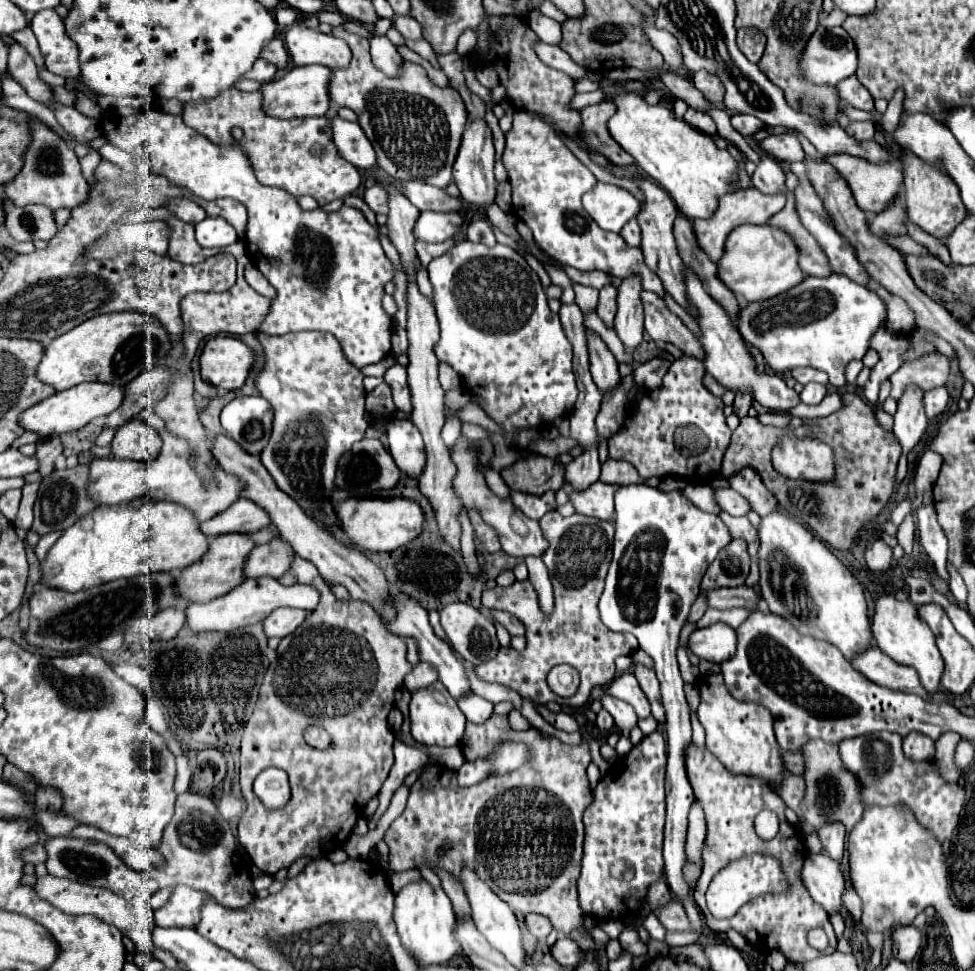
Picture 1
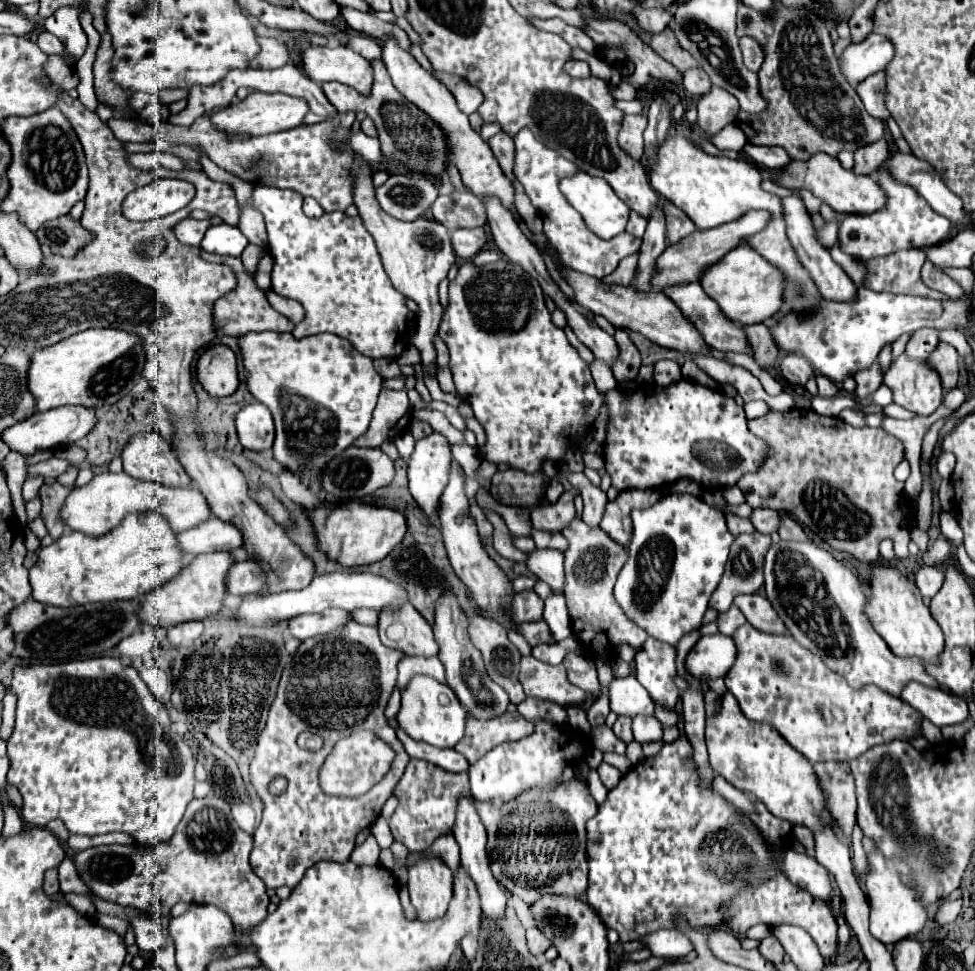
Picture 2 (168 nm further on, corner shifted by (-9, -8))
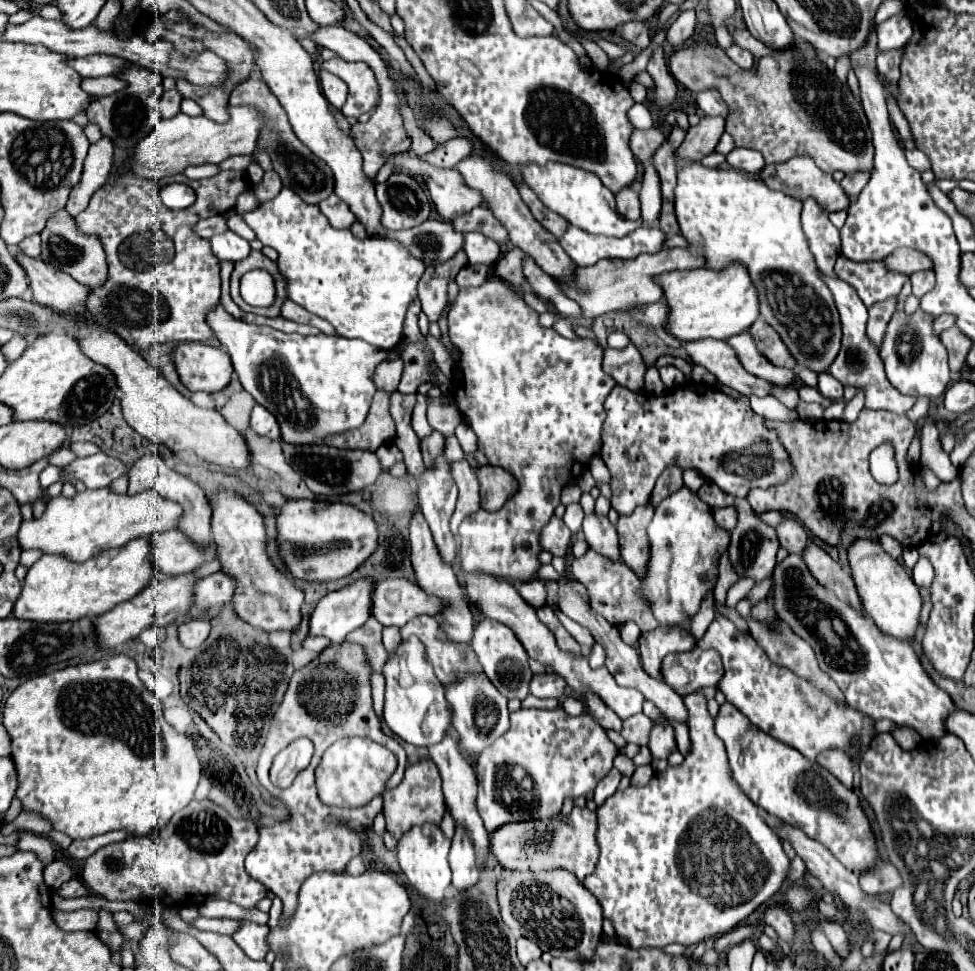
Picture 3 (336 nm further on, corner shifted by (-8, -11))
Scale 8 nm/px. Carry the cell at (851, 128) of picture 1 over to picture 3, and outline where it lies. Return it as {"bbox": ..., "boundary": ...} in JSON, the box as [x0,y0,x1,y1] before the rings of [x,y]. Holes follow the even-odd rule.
{"bbox":[841,172,869,200],"boundary":[[[861,172],[861,174],[847,174],[847,176],[843,178],[841,188],[845,190],[845,194],[847,194],[851,200],[855,200],[867,182],[869,182],[869,172]]]}

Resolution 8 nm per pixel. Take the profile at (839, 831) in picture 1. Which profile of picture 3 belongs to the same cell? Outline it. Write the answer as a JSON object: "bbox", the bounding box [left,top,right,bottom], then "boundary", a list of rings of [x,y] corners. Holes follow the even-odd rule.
{"bbox":[817,750,853,788],"boundary":[[[823,750],[817,756],[817,764],[827,768],[833,776],[837,776],[847,788],[853,788],[853,764],[845,750]]]}

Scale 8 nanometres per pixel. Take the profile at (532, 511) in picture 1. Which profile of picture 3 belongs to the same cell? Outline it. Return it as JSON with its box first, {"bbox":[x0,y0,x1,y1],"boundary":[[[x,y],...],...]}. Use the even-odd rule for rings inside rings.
{"bbox":[541,516,571,558],"boundary":[[[553,516],[551,522],[541,532],[541,546],[543,550],[553,552],[555,556],[567,558],[569,556],[569,544],[571,544],[571,530],[563,524],[561,518]]]}

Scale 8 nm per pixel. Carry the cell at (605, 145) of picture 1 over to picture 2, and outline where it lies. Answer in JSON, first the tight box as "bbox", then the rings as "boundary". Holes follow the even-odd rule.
{"bbox":[618,115,646,161],"boundary":[[[624,115],[622,127],[618,133],[618,145],[634,161],[640,161],[644,155],[644,141],[642,141],[644,129],[646,129],[646,117],[644,115]]]}

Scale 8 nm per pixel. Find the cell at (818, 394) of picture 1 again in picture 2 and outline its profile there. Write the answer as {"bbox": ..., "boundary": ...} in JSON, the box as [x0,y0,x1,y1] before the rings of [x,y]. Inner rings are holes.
{"bbox":[818,377,838,397],"boundary":[[[818,377],[818,393],[820,397],[834,397],[838,393],[838,385],[830,383],[826,377]]]}

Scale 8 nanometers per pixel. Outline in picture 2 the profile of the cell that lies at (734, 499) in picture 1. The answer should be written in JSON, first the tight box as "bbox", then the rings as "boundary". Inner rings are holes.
{"bbox":[750,507,780,535],"boundary":[[[758,507],[750,515],[750,521],[754,523],[756,531],[766,533],[766,535],[770,535],[772,531],[776,531],[778,519],[780,519],[780,515],[774,509],[766,509],[766,507]]]}

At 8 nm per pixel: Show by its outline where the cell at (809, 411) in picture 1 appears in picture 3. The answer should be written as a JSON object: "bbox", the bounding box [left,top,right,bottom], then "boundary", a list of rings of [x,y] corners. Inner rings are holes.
{"bbox":[907,398,931,422],"boundary":[[[919,398],[917,402],[915,402],[915,406],[907,412],[907,418],[911,420],[911,422],[917,422],[921,416],[927,416],[929,414],[929,408],[931,408],[931,400],[929,398]]]}

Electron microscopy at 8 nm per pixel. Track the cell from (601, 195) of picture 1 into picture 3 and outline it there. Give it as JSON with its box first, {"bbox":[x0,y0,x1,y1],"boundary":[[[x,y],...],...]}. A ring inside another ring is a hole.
{"bbox":[519,162,643,236],"boundary":[[[547,162],[545,166],[539,164],[519,164],[523,182],[539,196],[539,200],[551,208],[553,212],[561,214],[565,220],[569,220],[573,226],[589,232],[589,234],[601,234],[601,236],[627,236],[629,232],[643,226],[643,220],[631,222],[627,218],[621,218],[615,210],[615,196],[609,192],[607,186],[597,178],[597,174],[569,166],[559,162]]]}

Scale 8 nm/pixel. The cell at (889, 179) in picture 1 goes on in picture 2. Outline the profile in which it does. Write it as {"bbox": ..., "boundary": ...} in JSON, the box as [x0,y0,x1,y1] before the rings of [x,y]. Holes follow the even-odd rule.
{"bbox":[778,153,886,215],"boundary":[[[826,153],[812,155],[808,161],[792,161],[790,167],[784,167],[778,183],[788,189],[804,187],[812,191],[818,199],[828,203],[836,213],[852,213],[852,215],[868,215],[880,211],[886,205],[884,189],[870,175],[856,175],[852,169],[844,169],[842,163]]]}

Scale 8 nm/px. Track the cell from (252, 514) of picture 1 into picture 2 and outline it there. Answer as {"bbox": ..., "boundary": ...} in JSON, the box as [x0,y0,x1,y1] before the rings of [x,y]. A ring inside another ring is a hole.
{"bbox":[178,517,242,555],"boundary":[[[210,517],[206,523],[178,533],[178,541],[186,555],[200,555],[210,551],[230,551],[242,547],[242,531],[218,517]]]}

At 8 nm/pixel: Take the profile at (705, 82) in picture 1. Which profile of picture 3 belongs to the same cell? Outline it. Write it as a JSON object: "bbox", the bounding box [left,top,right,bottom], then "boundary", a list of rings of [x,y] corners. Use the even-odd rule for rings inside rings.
{"bbox":[677,116,725,162],"boundary":[[[703,116],[697,126],[691,126],[687,130],[683,144],[677,148],[677,160],[701,162],[703,156],[707,156],[715,150],[723,132],[725,132],[725,120],[723,118]]]}

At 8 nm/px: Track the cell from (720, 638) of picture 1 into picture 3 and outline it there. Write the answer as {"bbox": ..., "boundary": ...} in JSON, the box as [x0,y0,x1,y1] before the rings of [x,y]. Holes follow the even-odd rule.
{"bbox":[661,648,723,696],"boundary":[[[693,648],[663,658],[661,678],[679,696],[687,696],[705,686],[717,686],[723,676],[723,662],[715,650]]]}

